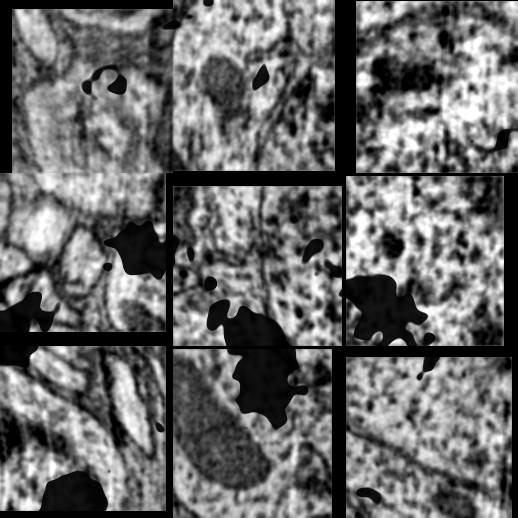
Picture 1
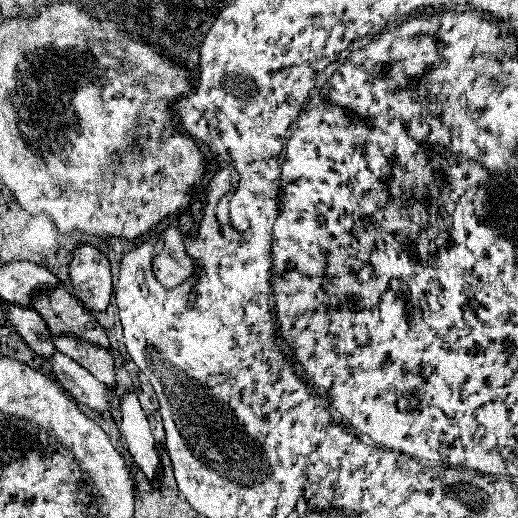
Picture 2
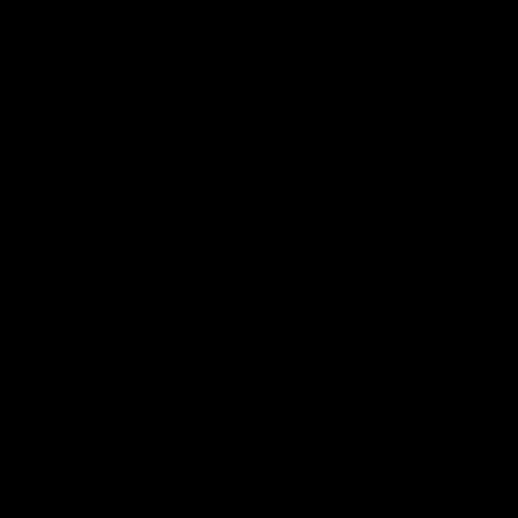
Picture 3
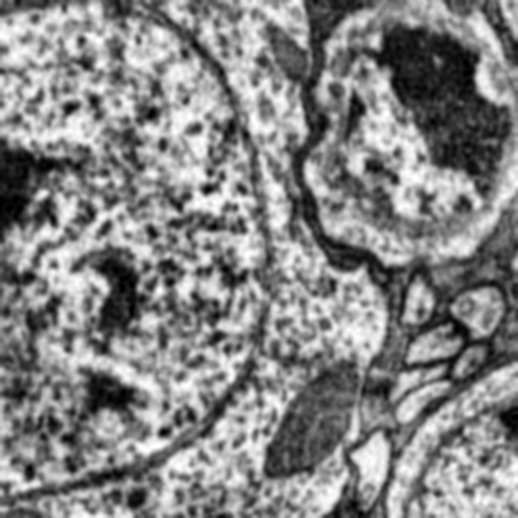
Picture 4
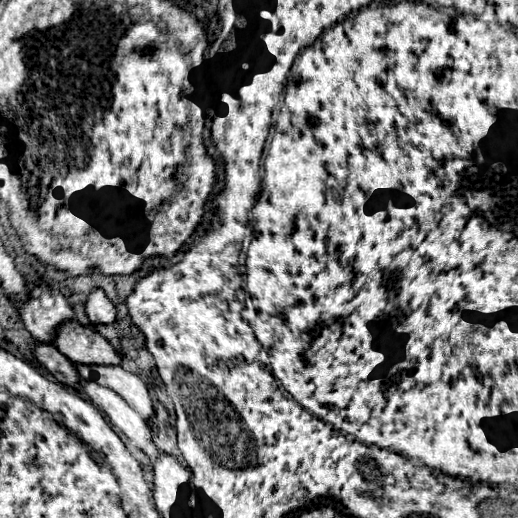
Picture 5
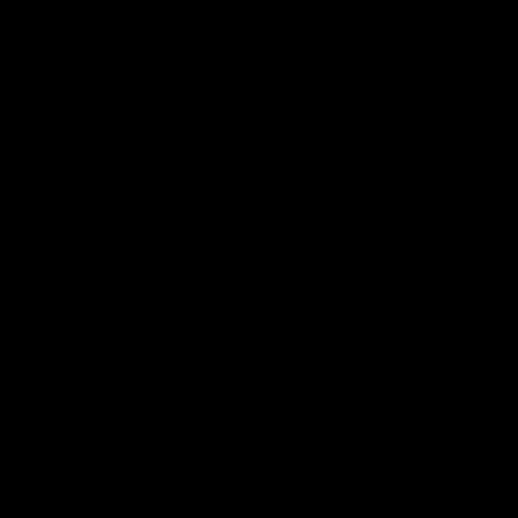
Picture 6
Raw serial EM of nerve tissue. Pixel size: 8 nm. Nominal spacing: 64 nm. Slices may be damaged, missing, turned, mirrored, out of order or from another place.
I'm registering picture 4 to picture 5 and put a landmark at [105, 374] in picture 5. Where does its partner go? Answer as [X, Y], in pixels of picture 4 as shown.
[410, 382]

